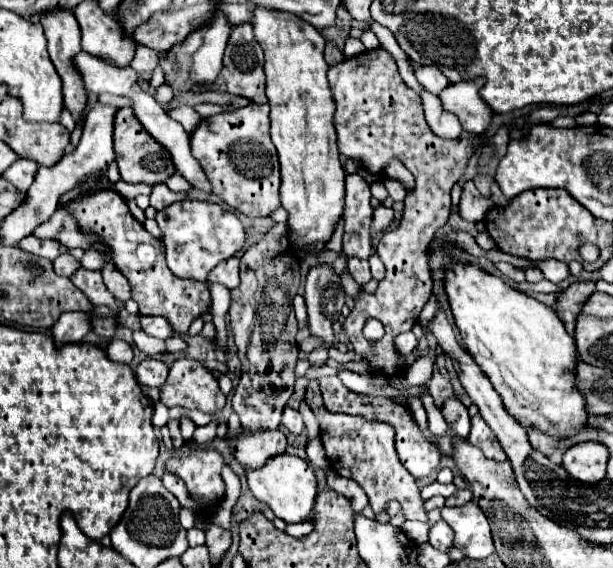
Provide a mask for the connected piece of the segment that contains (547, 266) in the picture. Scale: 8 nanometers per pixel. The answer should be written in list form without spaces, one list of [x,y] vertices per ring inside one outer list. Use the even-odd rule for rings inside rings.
[[[545,258],[545,260],[539,260],[539,262],[533,262],[533,266],[537,266],[543,272],[543,276],[547,280],[555,282],[555,284],[559,284],[559,282],[563,282],[563,280],[567,280],[571,276],[567,264],[559,262],[555,258]]]

